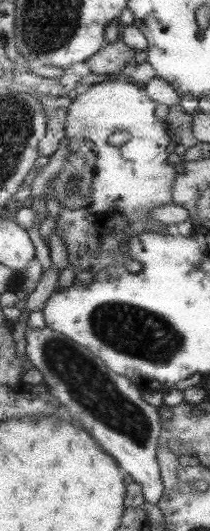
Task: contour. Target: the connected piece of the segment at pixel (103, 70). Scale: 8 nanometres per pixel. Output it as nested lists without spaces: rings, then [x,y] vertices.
[[[116,39],[89,58],[86,64],[94,74],[119,73],[121,69],[129,68],[133,64],[134,56],[136,56],[136,50]]]

